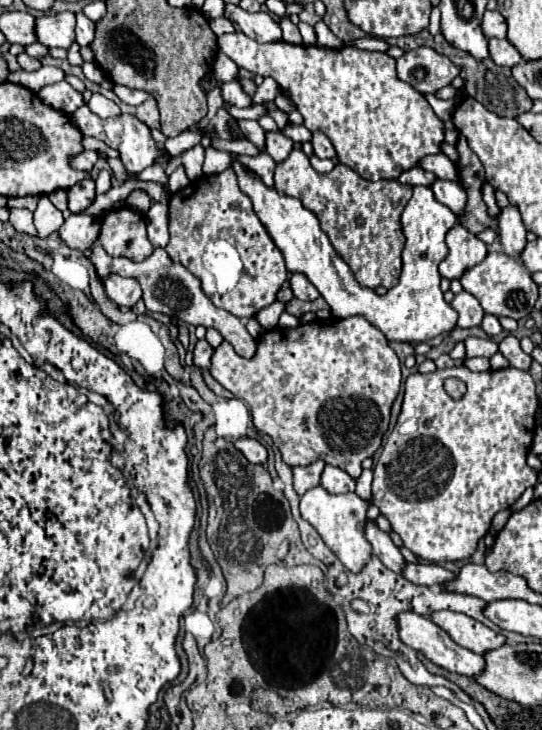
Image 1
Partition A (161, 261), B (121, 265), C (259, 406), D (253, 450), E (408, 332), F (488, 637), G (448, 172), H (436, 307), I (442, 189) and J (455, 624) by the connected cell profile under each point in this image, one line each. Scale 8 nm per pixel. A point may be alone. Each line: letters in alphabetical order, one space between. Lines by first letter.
A B
C
D
E H
F J
G
I

